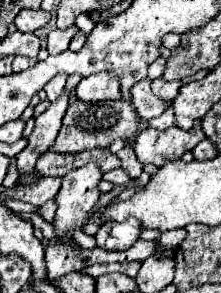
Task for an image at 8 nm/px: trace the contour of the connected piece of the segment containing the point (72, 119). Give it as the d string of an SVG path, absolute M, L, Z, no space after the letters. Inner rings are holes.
M77 100L67 108L63 126L51 150L59 154L75 154L75 152L93 150L93 148L109 148L111 142L117 138L131 142L131 138L137 134L137 124L139 124L139 116L129 100L107 100L107 102Z

